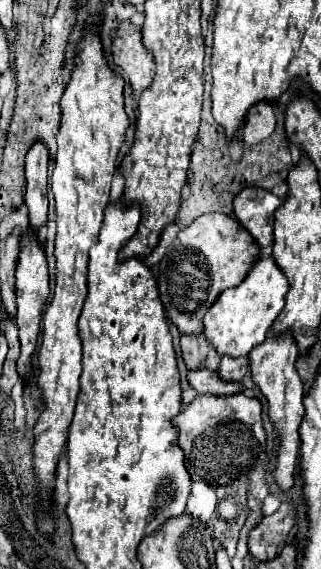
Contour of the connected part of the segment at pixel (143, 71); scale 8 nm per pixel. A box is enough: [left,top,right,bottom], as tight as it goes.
[113,23,155,91]

